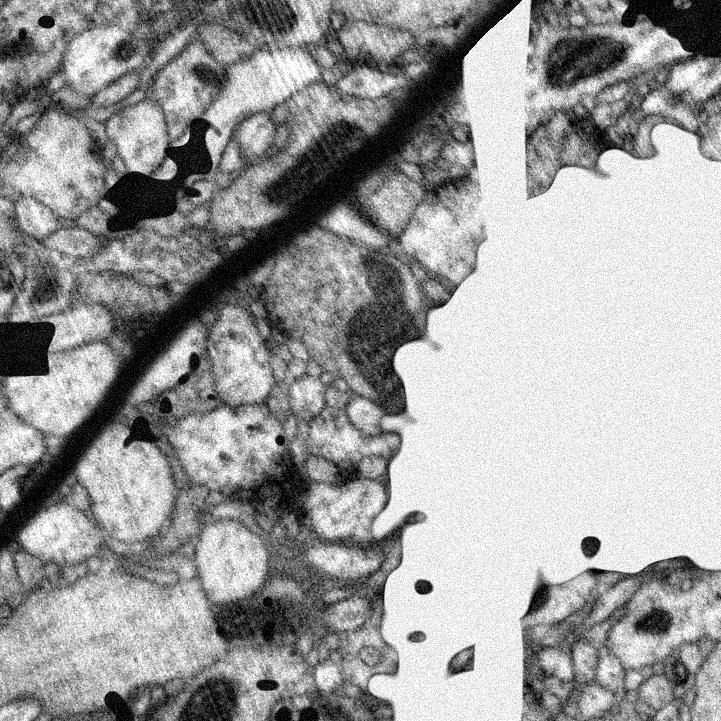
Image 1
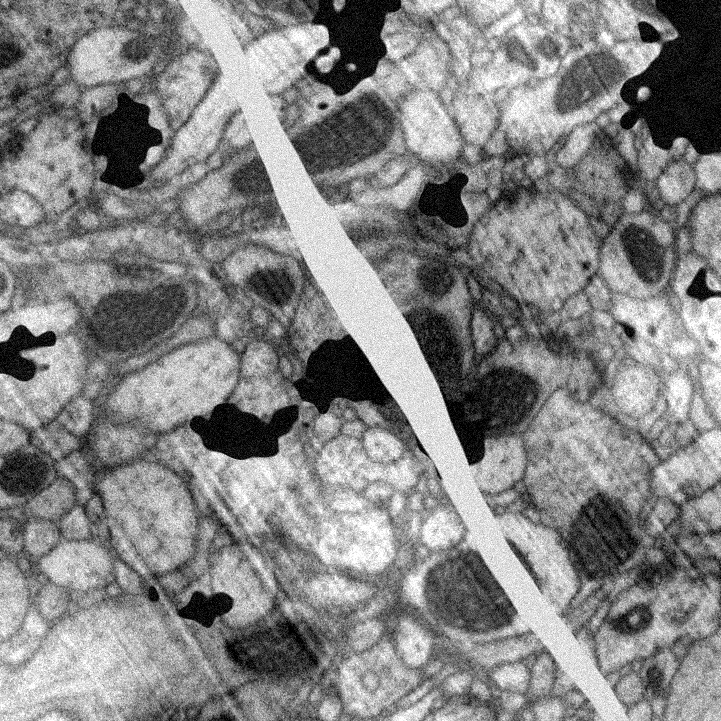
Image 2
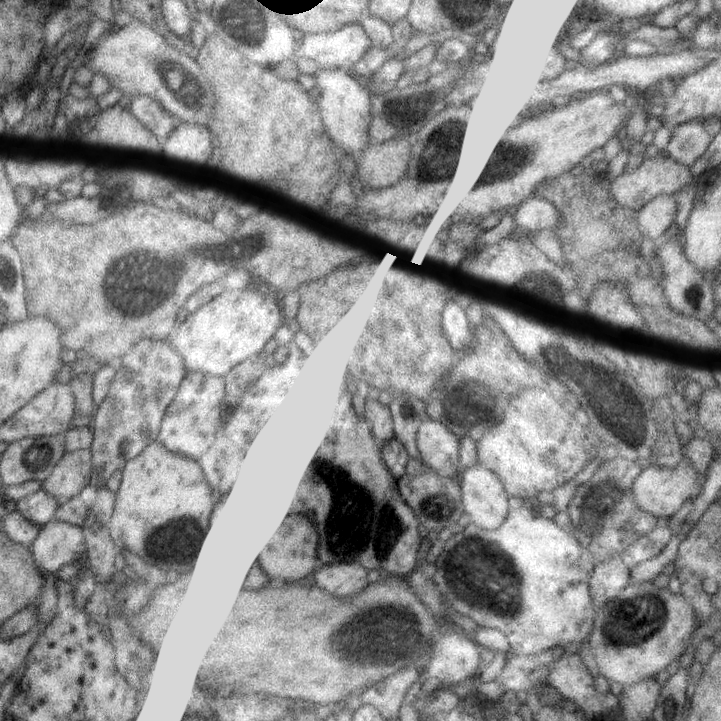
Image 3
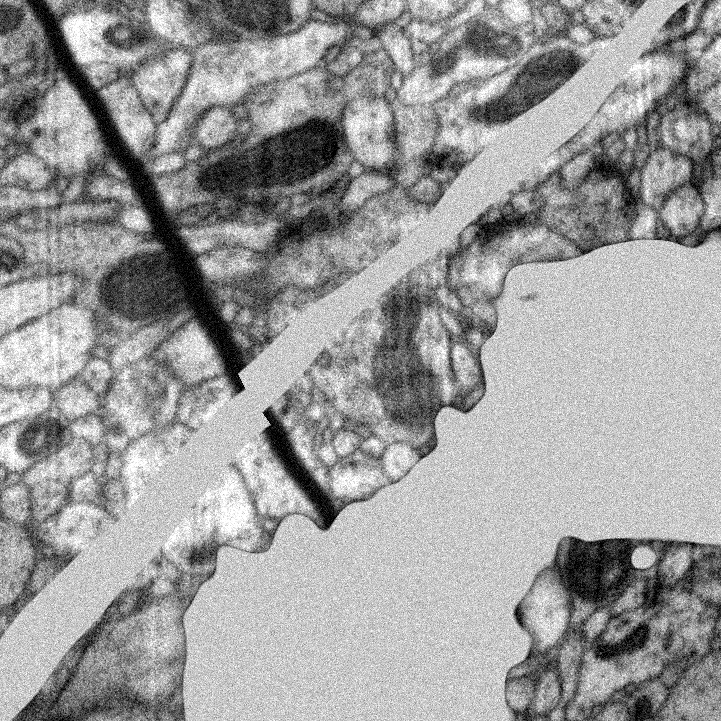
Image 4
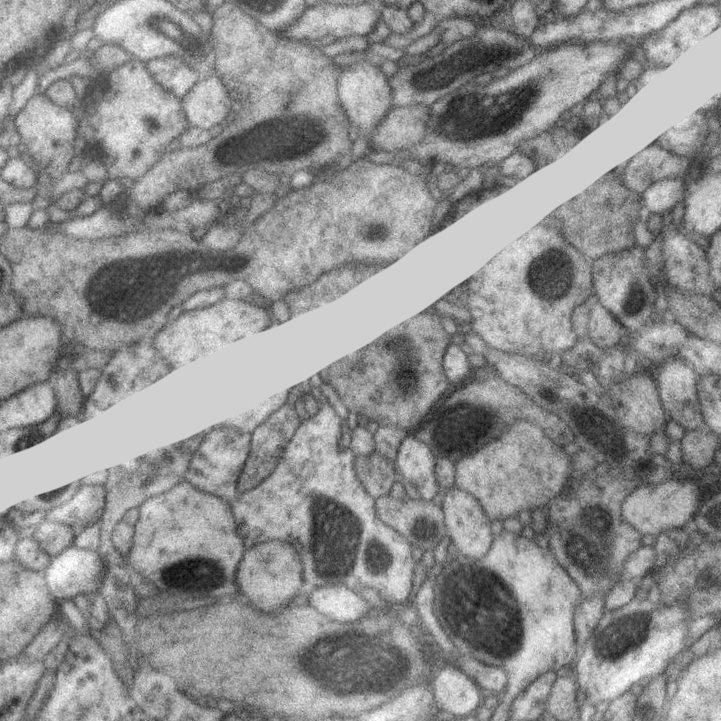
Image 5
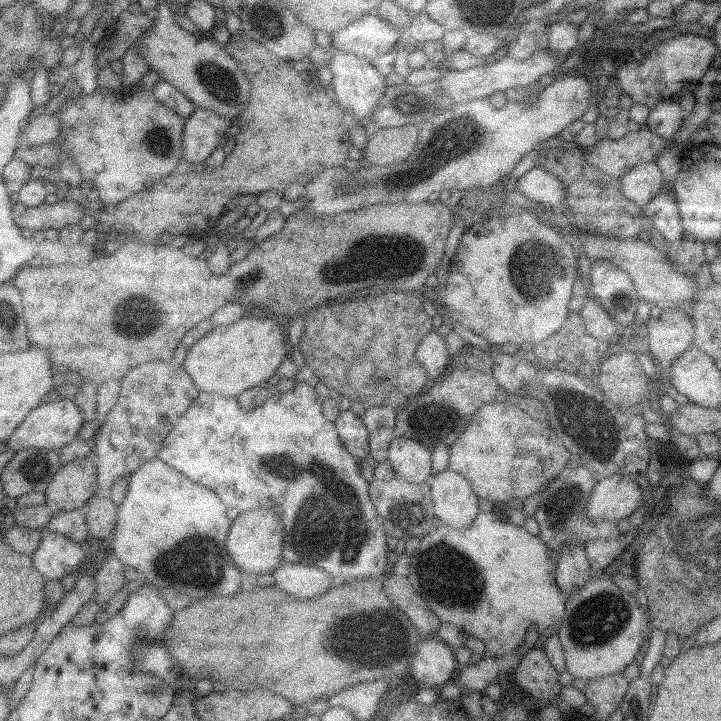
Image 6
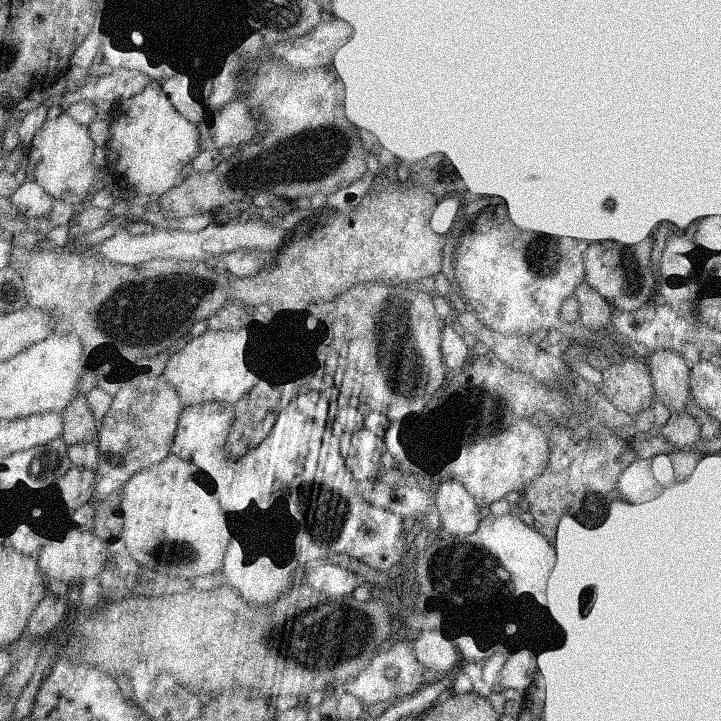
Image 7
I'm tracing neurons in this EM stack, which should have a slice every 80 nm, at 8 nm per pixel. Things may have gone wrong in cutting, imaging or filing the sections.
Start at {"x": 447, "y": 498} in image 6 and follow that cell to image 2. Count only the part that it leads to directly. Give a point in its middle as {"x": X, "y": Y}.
{"x": 441, "y": 531}

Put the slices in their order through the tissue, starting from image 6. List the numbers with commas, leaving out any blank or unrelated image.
6, 3, 5, 7, 4, 2, 1

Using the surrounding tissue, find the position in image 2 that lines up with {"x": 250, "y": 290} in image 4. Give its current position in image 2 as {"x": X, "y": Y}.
{"x": 272, "y": 298}

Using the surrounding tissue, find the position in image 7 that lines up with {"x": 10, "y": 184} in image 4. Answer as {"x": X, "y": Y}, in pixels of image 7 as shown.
{"x": 13, "y": 211}

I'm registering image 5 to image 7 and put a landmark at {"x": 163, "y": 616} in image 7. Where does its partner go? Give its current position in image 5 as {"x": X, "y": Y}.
{"x": 171, "y": 630}

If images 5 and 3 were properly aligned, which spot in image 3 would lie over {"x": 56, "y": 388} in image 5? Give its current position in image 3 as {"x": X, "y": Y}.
{"x": 69, "y": 395}

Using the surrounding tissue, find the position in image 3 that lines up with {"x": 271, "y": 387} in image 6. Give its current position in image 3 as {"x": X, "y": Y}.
{"x": 260, "y": 360}

